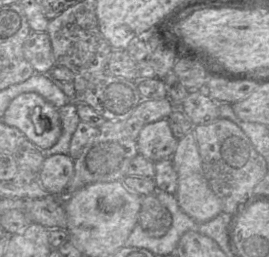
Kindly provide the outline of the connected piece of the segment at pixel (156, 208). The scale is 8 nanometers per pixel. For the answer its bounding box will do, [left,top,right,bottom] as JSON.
[138,193,172,237]

